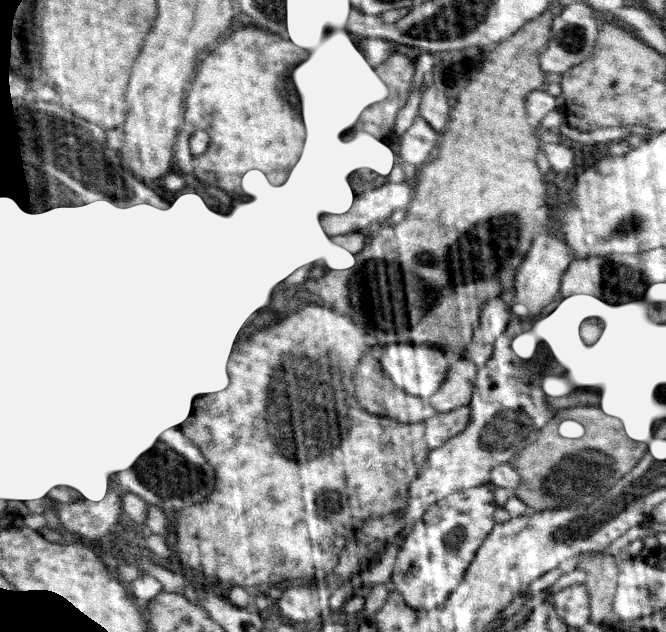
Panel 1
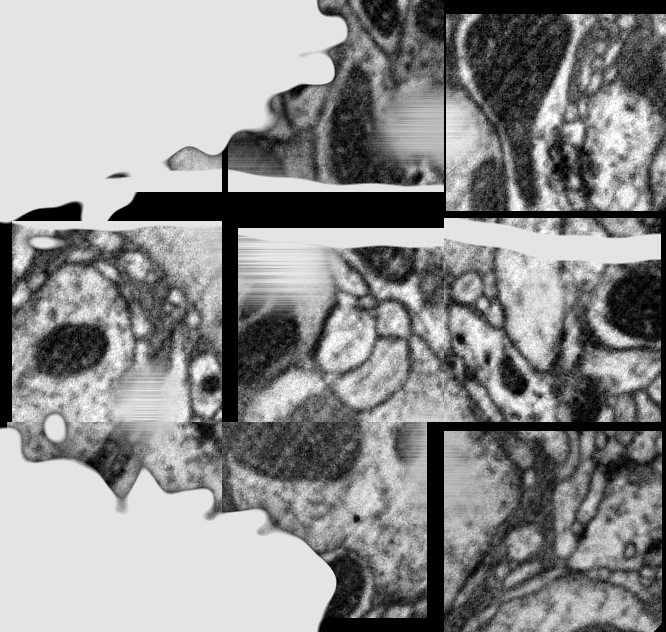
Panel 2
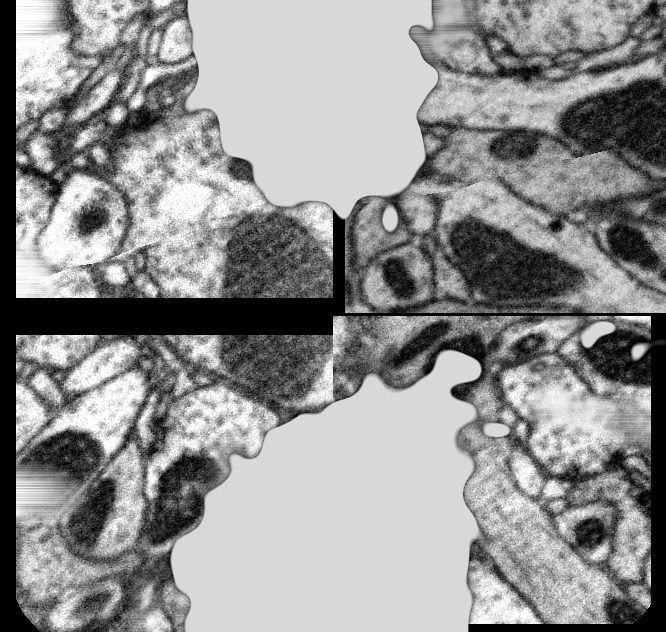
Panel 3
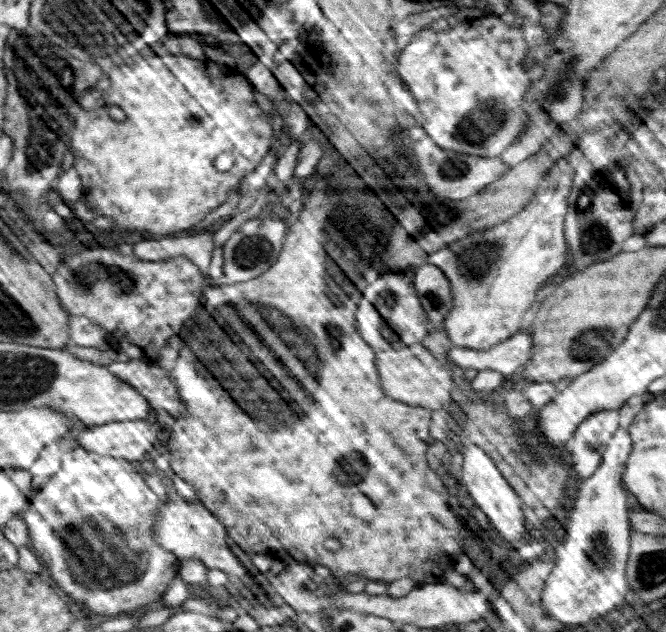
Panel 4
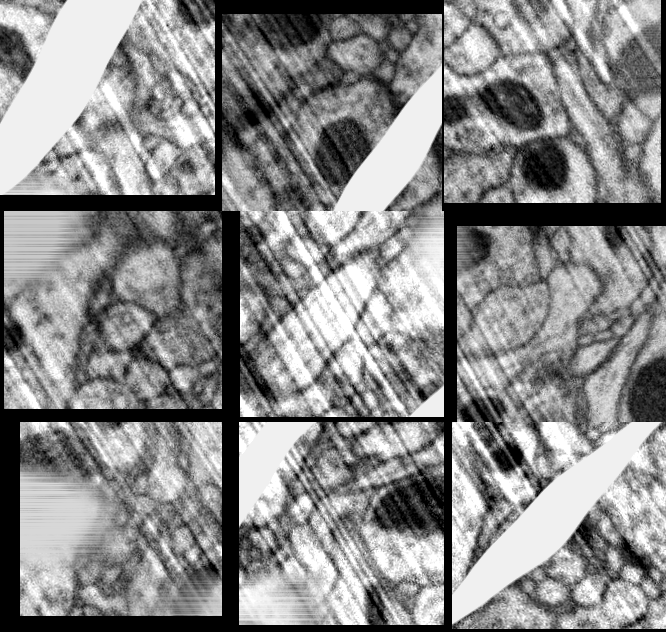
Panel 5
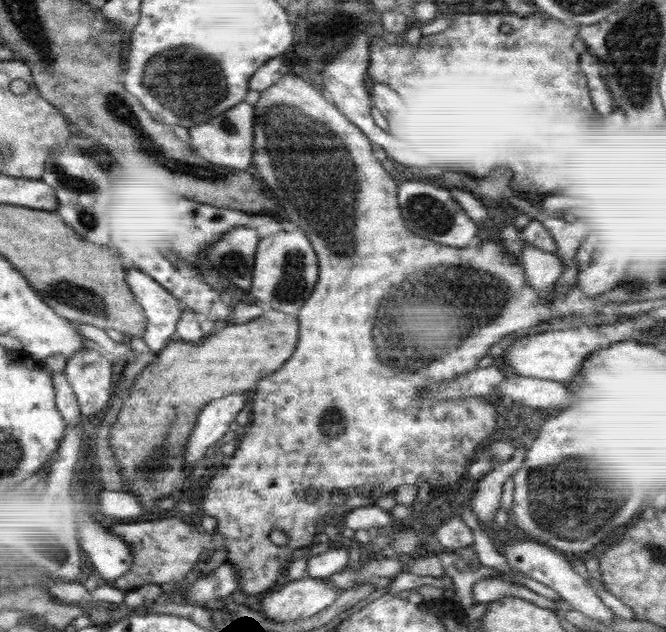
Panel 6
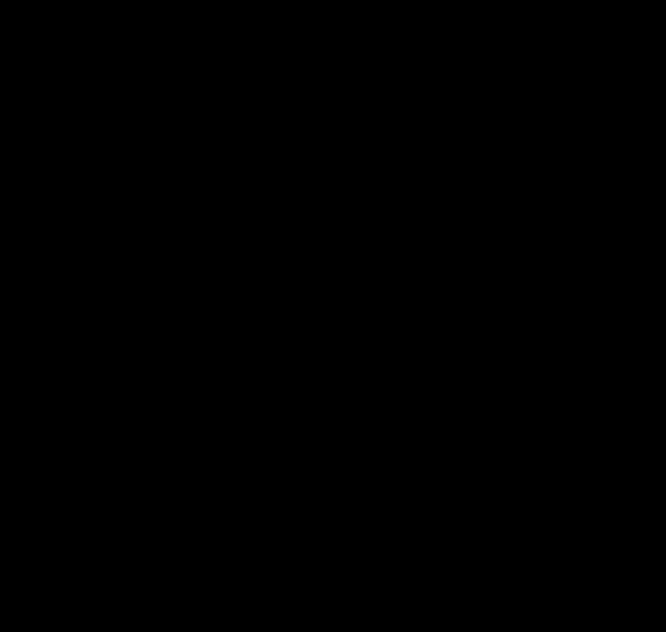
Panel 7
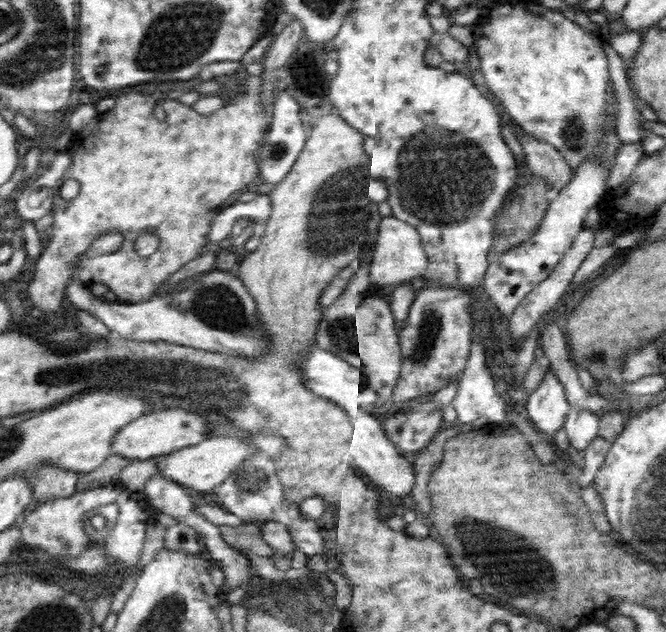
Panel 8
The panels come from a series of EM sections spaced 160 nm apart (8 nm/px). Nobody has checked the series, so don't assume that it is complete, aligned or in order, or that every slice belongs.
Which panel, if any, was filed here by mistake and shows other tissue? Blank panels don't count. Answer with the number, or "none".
5

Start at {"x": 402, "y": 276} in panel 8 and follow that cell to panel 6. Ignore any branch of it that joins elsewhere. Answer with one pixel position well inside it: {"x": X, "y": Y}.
{"x": 229, "y": 140}

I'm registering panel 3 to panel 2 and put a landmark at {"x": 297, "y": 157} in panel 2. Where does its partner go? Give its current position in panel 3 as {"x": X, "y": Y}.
{"x": 473, "y": 326}

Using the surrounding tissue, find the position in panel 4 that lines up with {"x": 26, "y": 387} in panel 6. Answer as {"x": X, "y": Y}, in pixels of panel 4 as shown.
{"x": 657, "y": 424}

